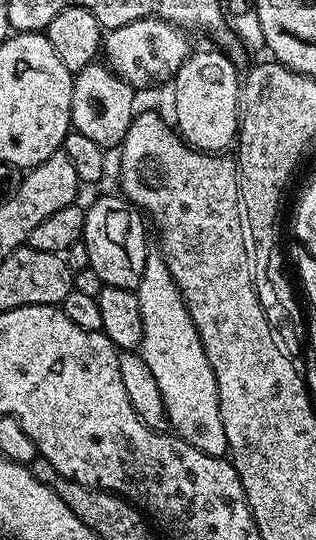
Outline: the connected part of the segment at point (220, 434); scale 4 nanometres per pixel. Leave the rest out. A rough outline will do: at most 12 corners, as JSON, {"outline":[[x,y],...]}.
{"outline":[[161,255],[136,292],[169,428],[226,457],[216,375]]}

